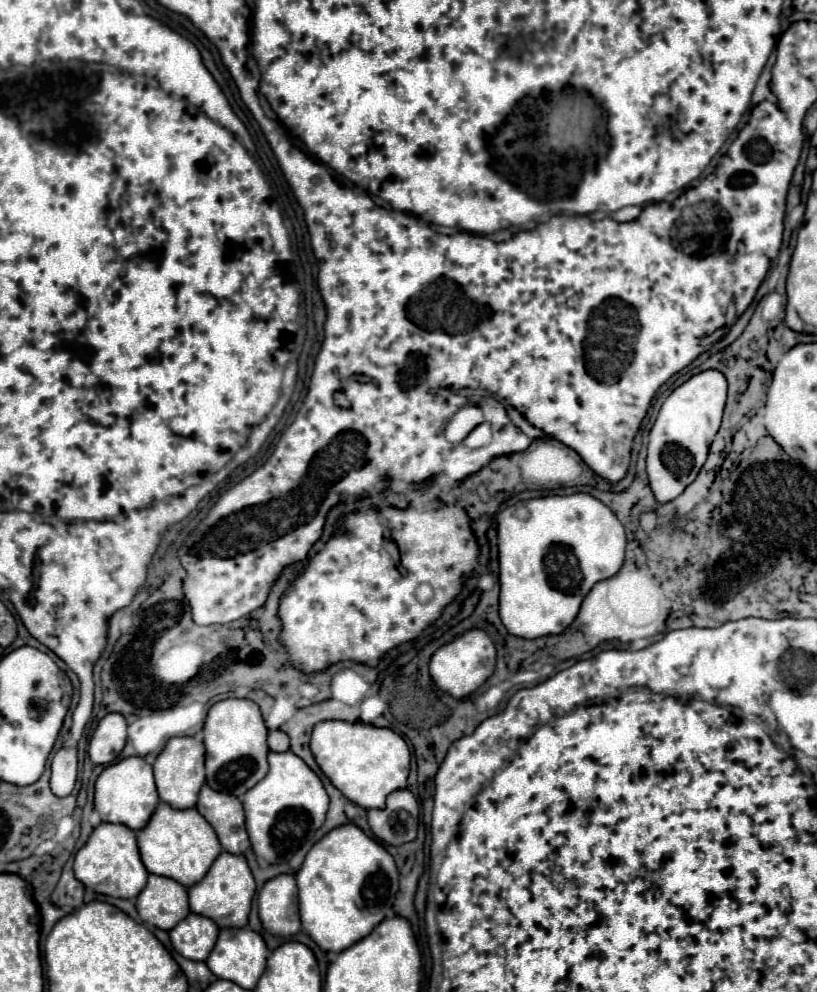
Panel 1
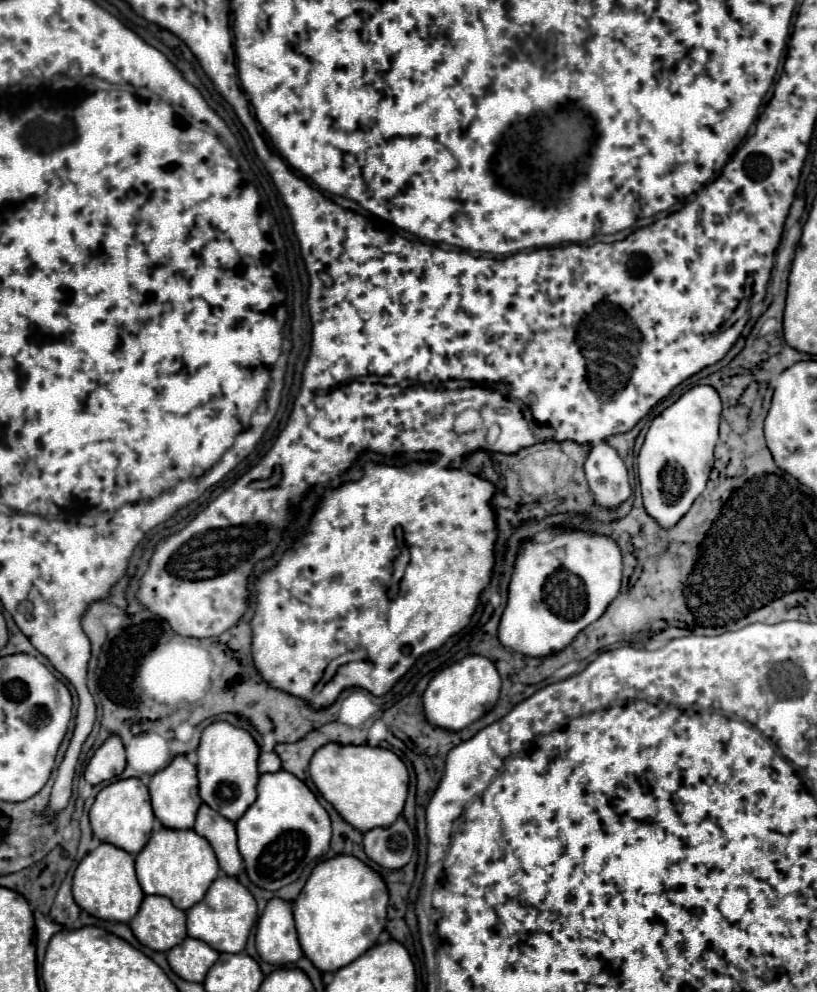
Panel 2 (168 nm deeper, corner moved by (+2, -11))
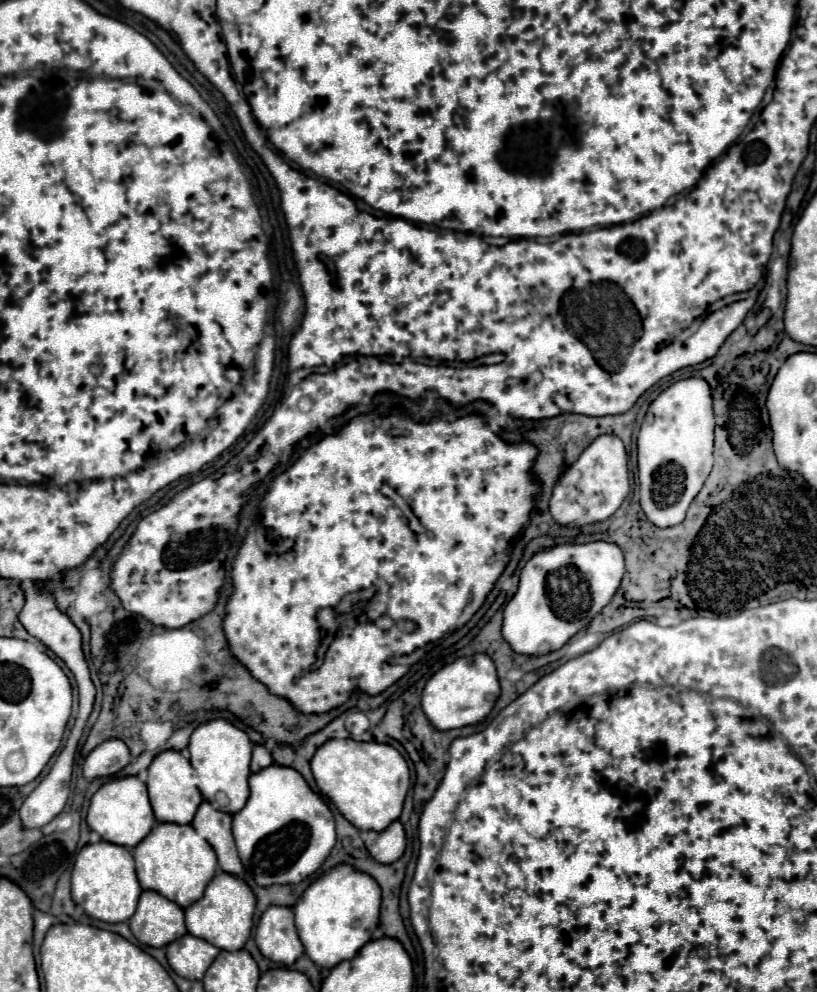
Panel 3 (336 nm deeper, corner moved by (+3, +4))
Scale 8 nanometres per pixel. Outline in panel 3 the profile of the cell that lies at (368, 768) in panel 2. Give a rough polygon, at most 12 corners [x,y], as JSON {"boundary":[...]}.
{"boundary":[[328,740],[318,790],[358,830],[400,818],[410,772],[380,742]]}

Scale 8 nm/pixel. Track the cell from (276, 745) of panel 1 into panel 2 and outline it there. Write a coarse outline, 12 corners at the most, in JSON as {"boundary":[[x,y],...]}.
{"boundary":[[275,751],[261,753],[259,773],[275,773],[281,759]]}

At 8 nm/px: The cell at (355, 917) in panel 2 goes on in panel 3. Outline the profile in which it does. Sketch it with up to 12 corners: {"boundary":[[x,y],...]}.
{"boundary":[[348,864],[294,906],[306,956],[350,960],[378,926],[380,886]]}

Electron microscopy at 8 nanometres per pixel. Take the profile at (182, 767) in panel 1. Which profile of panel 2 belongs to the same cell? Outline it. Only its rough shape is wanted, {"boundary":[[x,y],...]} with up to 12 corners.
{"boundary":[[177,755],[151,777],[161,825],[191,829],[197,767]]}

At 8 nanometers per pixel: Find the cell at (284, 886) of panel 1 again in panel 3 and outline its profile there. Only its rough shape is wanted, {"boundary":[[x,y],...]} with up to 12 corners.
{"boundary":[[262,914],[254,940],[264,958],[292,966],[304,954],[294,914]]}

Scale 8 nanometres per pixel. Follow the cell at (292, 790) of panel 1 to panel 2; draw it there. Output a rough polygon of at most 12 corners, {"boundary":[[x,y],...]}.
{"boundary":[[285,769],[235,825],[249,879],[293,883],[329,849],[329,813]]}

